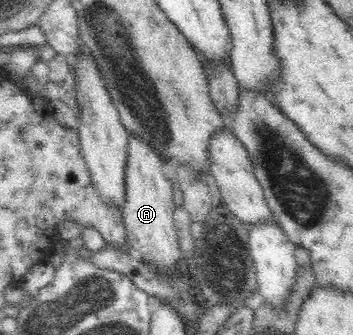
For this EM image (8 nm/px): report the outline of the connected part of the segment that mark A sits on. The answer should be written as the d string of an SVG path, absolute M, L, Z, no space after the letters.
M129 134L128 138L126 198L122 204L128 247L141 252L143 260L153 265L157 272L162 272L162 275L178 275L176 264L182 258L182 251L172 219L176 205L171 180L163 172L163 167L169 161L162 160L145 140L133 134Z

